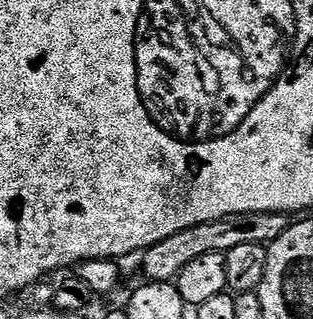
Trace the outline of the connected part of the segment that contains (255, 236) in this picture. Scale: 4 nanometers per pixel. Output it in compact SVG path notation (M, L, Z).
M237 213L217 221L205 221L205 225L193 225L193 229L181 229L173 237L165 237L157 245L142 252L143 271L153 283L170 283L178 280L181 269L189 265L196 257L205 257L205 253L225 253L237 245L269 245L289 229L293 219L282 213Z

